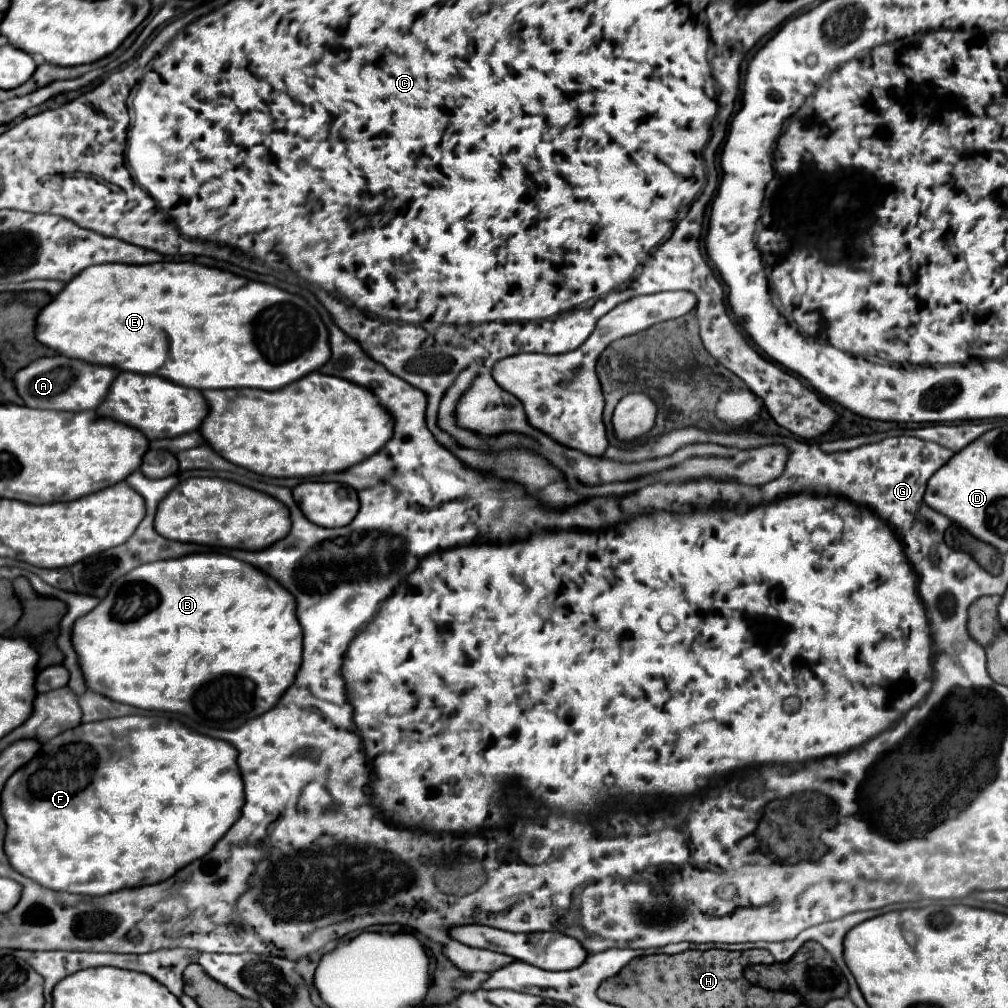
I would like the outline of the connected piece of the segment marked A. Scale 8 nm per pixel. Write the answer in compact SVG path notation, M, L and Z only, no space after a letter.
M52 356L52 358L38 358L36 362L18 370L14 376L14 386L28 408L84 412L84 410L96 410L98 404L104 402L116 374L118 374L116 368L96 366L66 356Z

